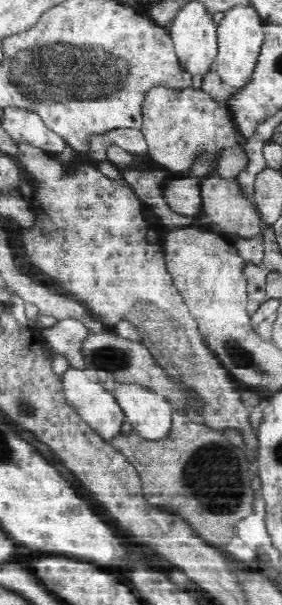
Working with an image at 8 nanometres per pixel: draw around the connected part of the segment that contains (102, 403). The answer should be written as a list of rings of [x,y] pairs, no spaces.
[[[75,367],[63,374],[63,380],[69,403],[91,428],[108,442],[122,434],[121,426],[127,422],[123,407],[103,383],[89,380],[86,371]]]

